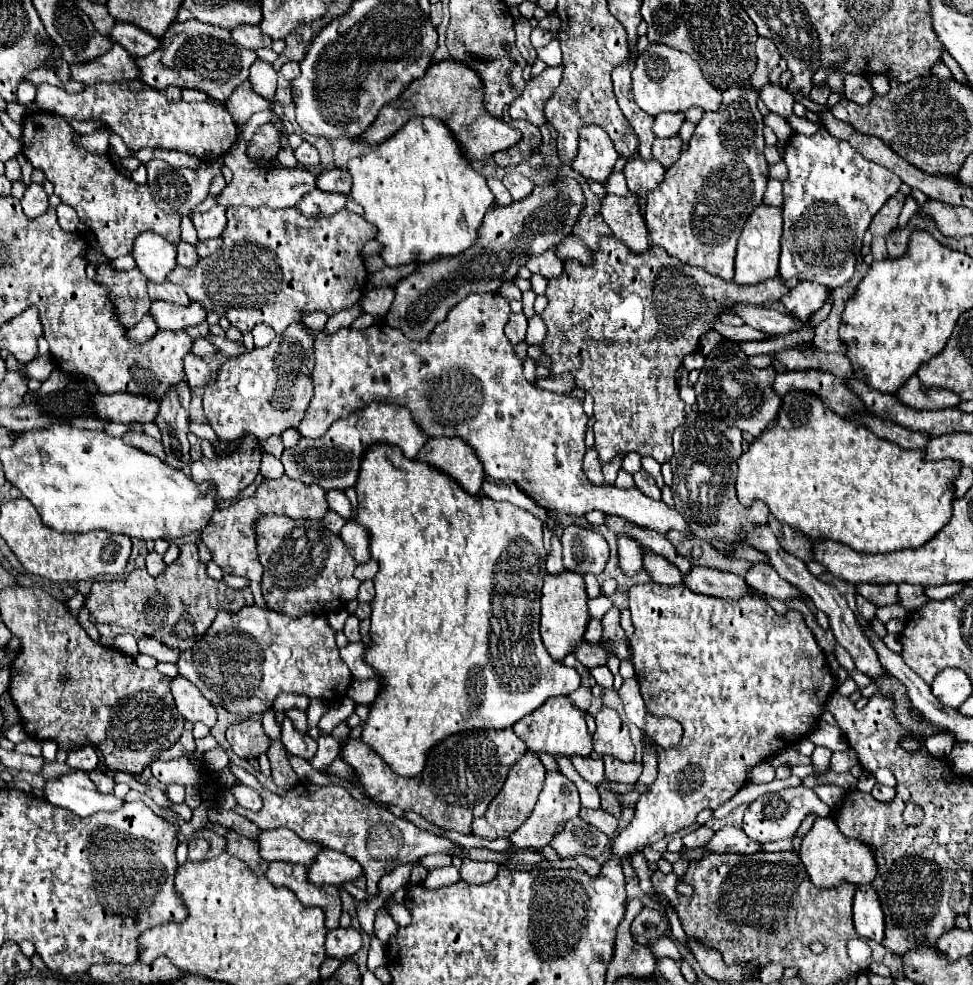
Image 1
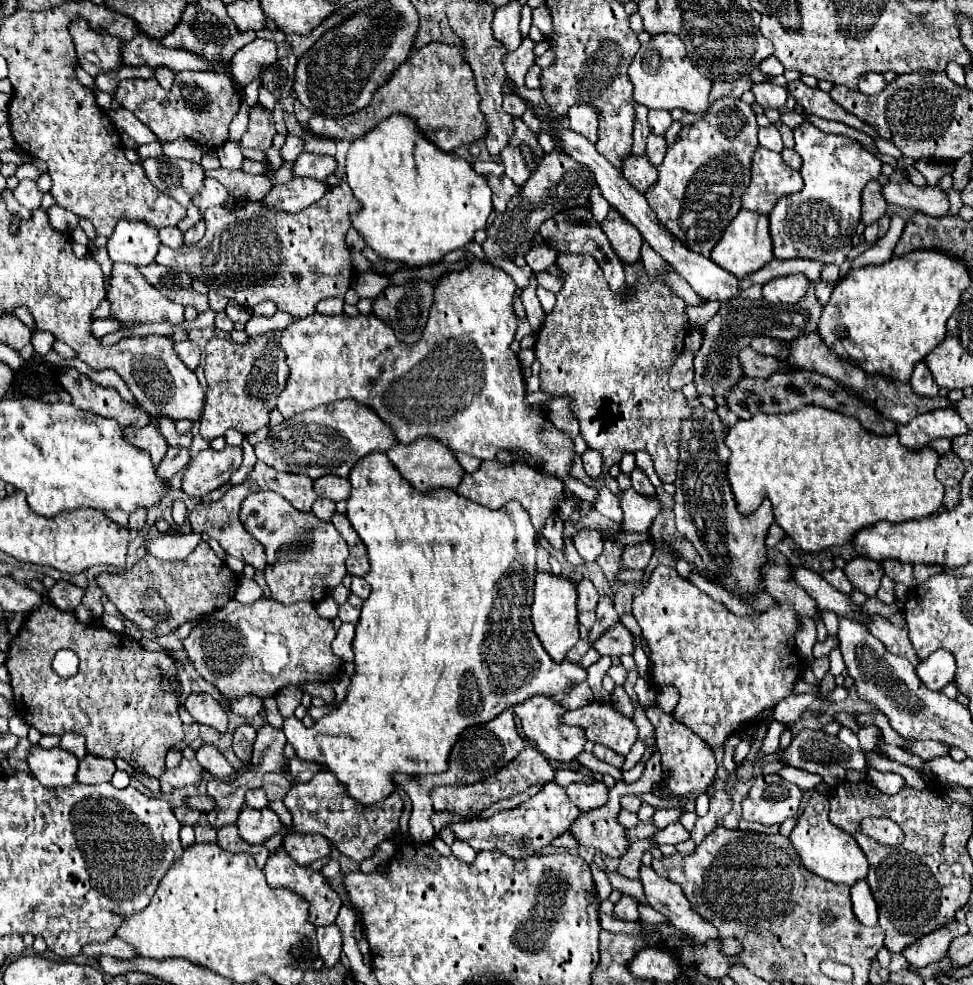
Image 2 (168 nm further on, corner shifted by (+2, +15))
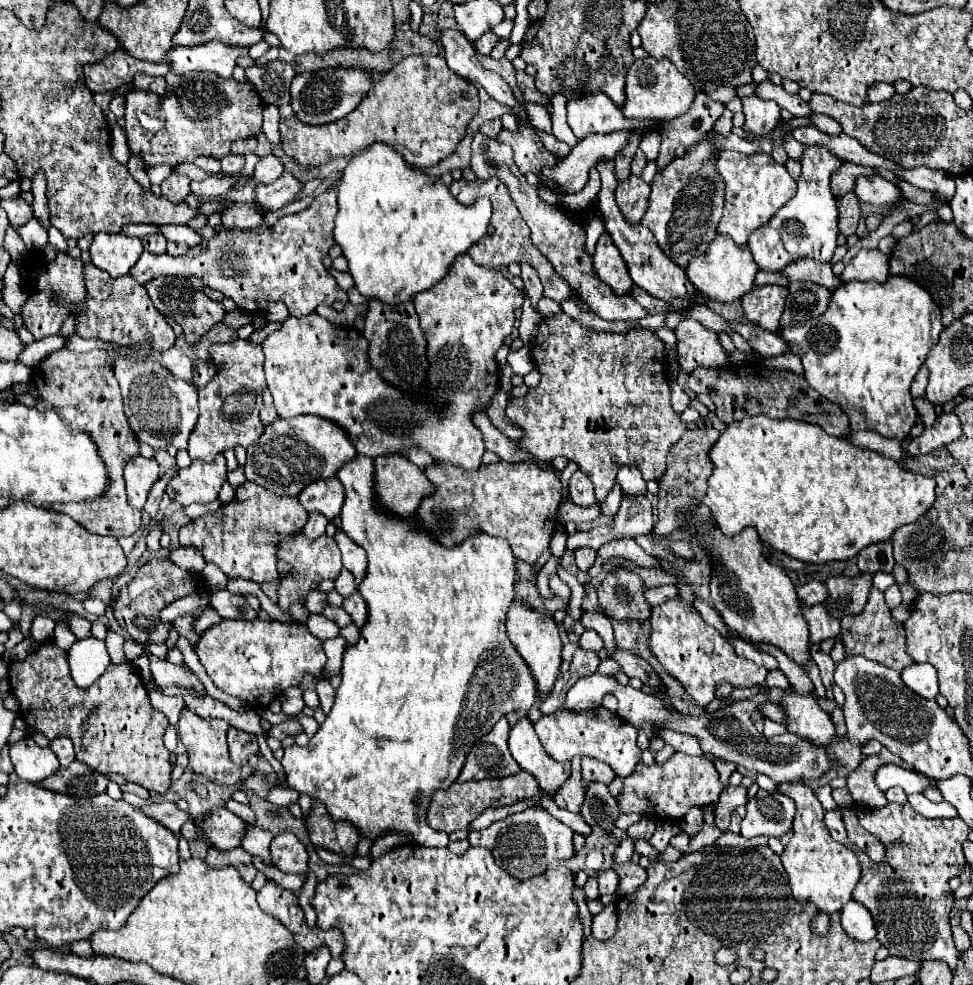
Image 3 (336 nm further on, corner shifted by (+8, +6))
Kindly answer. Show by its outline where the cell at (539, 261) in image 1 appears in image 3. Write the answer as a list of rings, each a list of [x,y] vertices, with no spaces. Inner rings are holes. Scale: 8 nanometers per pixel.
[[[521,263],[521,279],[523,279],[523,285],[525,285],[525,295],[529,297],[531,305],[537,305],[537,301],[543,297],[543,285],[535,273],[535,269],[527,263]]]

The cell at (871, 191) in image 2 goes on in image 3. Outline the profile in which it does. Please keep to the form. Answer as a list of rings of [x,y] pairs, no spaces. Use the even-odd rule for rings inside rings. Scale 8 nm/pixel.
[[[847,193],[843,197],[837,199],[837,209],[839,209],[839,233],[843,233],[845,237],[853,235],[859,223],[859,201],[853,193]]]

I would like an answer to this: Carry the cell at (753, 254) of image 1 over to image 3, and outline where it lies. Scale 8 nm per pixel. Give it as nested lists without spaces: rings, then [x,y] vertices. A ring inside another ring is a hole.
[[[715,237],[703,255],[691,259],[691,265],[687,265],[685,275],[705,299],[717,303],[731,303],[741,299],[753,287],[757,271],[759,267],[755,265],[755,261],[751,261],[751,253],[747,249],[739,249],[739,245],[727,241],[727,237]]]

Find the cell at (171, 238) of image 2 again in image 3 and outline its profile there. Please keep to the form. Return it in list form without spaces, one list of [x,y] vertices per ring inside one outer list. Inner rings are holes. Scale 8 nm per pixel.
[[[159,233],[143,237],[141,243],[143,243],[143,249],[149,253],[165,253],[165,237]]]

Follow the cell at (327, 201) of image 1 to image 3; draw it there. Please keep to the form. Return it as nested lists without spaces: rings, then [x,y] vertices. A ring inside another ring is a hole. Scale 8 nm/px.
[[[235,203],[221,215],[219,227],[223,229],[251,229],[263,225],[263,209],[255,203]]]

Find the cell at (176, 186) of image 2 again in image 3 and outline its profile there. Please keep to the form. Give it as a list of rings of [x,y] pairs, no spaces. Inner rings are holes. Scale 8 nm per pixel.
[[[171,173],[163,183],[161,183],[161,193],[167,197],[171,203],[183,203],[185,197],[189,195],[189,183],[191,179],[179,173]]]

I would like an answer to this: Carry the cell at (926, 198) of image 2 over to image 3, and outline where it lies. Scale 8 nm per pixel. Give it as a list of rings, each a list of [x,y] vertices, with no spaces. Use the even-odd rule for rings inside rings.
[[[879,175],[857,177],[853,191],[861,203],[869,203],[875,207],[893,207],[895,201],[899,201],[901,197],[899,189]]]

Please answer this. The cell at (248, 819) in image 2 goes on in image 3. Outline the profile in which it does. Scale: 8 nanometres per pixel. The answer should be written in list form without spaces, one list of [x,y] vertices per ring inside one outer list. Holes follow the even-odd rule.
[[[211,807],[207,817],[199,823],[209,847],[219,851],[229,851],[241,845],[241,837],[247,829],[239,817],[235,817],[225,807]]]

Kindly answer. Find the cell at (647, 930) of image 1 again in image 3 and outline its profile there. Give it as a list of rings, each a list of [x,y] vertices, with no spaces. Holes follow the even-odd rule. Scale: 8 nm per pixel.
[[[607,905],[599,915],[593,917],[593,937],[607,941],[615,935],[617,925],[615,925],[615,907]]]

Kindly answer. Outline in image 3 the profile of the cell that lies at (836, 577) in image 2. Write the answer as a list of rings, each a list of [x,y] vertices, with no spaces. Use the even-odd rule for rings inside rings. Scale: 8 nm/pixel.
[[[809,581],[801,587],[797,587],[797,599],[803,607],[823,603],[823,597],[827,597],[827,589],[823,589],[821,581]]]

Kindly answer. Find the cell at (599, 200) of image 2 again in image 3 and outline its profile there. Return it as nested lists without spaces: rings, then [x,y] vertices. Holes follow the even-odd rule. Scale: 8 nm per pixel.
[[[593,217],[593,219],[585,225],[585,233],[587,234],[585,246],[587,252],[590,254],[594,253],[597,239],[601,237],[603,231],[605,231],[605,225],[603,225],[603,219],[599,219],[599,217]]]

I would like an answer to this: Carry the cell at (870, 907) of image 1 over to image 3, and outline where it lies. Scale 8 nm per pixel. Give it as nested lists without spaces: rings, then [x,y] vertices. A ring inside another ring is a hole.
[[[849,901],[841,909],[841,927],[855,941],[871,941],[877,935],[871,913],[857,901]]]

